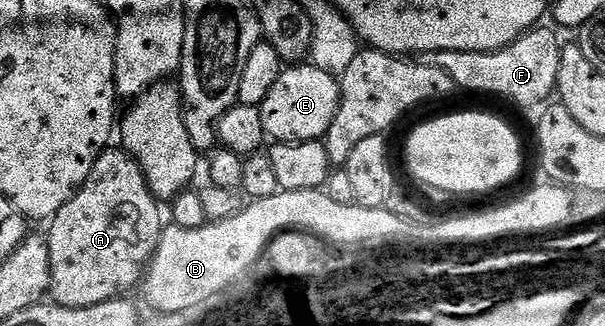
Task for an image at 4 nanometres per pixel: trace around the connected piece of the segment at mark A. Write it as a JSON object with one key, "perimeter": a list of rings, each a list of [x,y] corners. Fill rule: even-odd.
{"perimeter":[[[106,148],[97,158],[95,167],[91,167],[91,175],[87,175],[80,191],[52,217],[48,226],[50,229],[47,240],[51,251],[49,293],[52,300],[63,307],[95,307],[104,301],[118,300],[122,295],[128,294],[125,293],[128,289],[136,290],[161,241],[162,206],[149,190],[147,179],[136,159],[126,153],[124,148],[113,148]]]}

